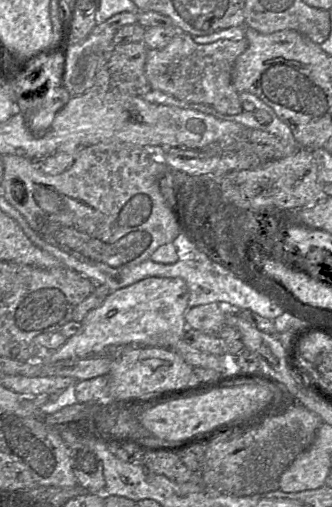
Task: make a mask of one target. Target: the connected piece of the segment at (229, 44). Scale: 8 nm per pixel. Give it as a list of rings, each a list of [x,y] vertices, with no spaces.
[[[178,31],[165,47],[148,50],[145,75],[153,90],[185,102],[206,104],[222,114],[237,115],[242,112],[242,104],[232,84],[232,69],[236,58],[247,47],[246,38],[198,44],[191,35]]]

